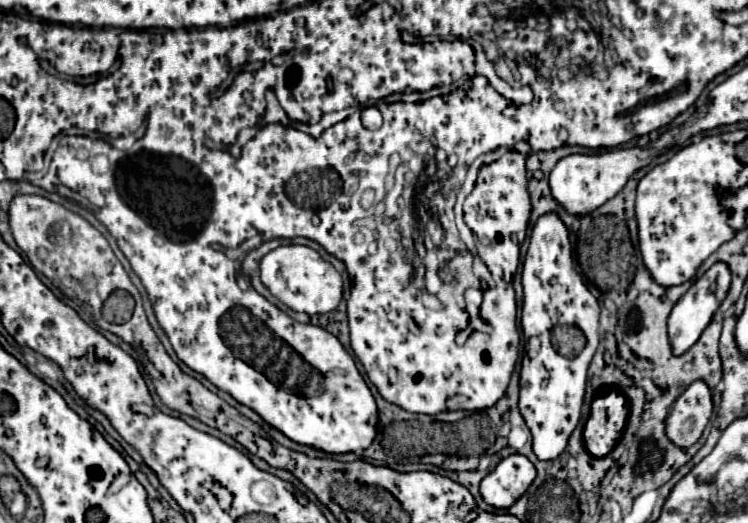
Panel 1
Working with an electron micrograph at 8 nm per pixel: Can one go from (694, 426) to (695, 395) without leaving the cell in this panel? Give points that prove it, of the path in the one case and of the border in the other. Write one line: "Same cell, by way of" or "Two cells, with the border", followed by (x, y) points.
Same cell, by way of (692, 404)

